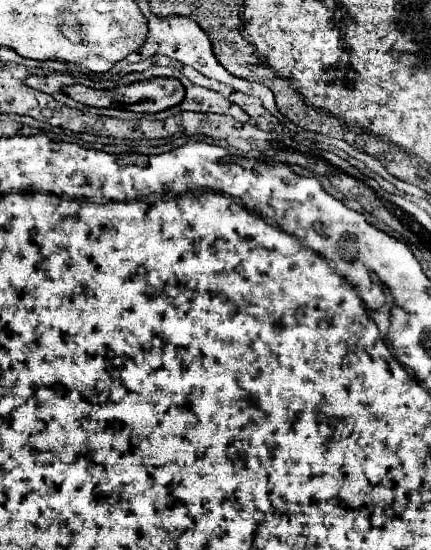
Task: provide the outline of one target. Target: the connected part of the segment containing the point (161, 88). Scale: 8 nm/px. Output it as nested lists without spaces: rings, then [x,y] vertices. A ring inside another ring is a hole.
[[[151,78],[127,86],[117,86],[113,90],[95,90],[87,86],[65,86],[63,92],[71,96],[75,102],[85,104],[85,106],[95,106],[95,108],[121,108],[121,110],[131,110],[131,112],[161,112],[171,106],[181,104],[185,96],[185,88],[177,78]]]

